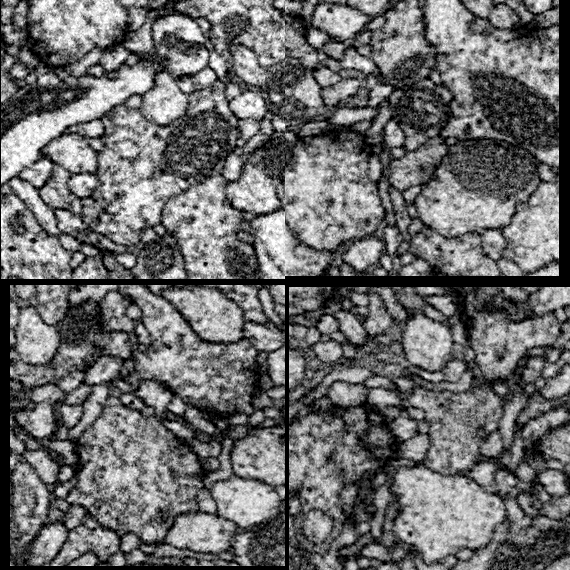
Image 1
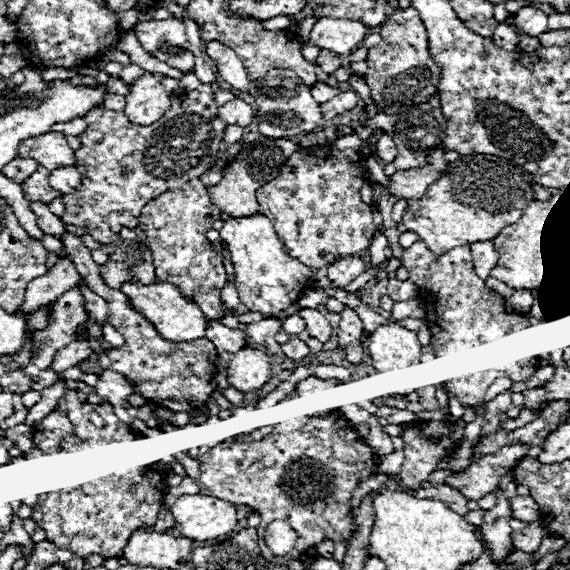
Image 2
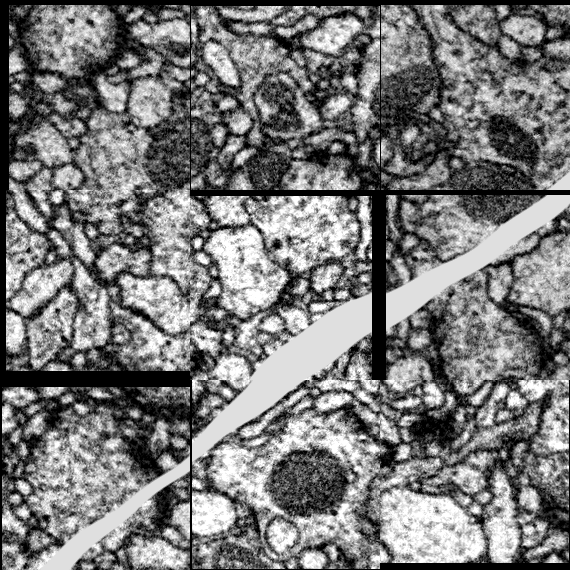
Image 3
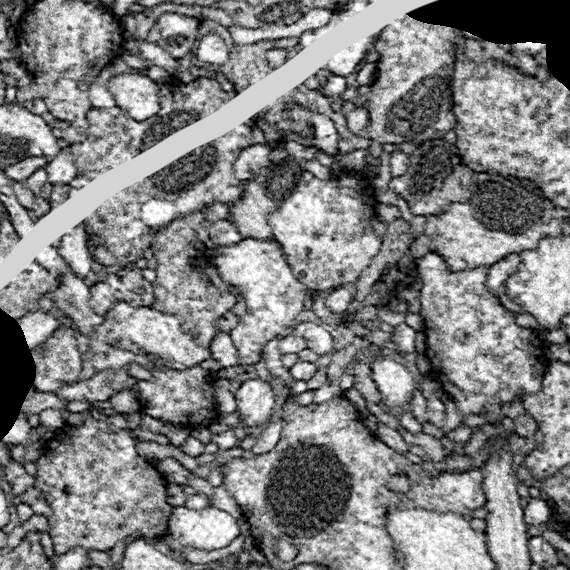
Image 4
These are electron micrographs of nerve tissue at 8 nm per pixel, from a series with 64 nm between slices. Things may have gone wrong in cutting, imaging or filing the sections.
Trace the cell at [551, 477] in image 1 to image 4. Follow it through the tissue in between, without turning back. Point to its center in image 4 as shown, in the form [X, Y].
[538, 511]

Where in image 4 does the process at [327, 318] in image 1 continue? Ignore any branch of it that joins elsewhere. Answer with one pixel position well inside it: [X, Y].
[291, 346]

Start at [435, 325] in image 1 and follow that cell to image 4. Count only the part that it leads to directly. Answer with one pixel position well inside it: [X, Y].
[394, 382]

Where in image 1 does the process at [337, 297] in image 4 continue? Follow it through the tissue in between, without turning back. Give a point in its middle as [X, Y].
[369, 251]

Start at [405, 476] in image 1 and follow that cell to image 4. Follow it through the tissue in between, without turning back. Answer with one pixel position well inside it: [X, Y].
[446, 558]

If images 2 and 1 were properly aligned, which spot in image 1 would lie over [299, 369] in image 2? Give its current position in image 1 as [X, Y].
[331, 371]

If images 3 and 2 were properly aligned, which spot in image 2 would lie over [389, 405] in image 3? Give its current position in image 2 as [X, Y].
[383, 409]

